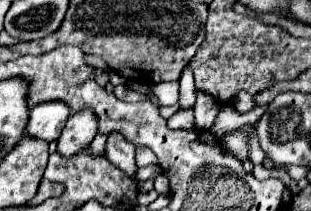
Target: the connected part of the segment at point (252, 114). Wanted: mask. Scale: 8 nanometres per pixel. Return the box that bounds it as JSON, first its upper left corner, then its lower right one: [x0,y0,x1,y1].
[210,106,268,138]

